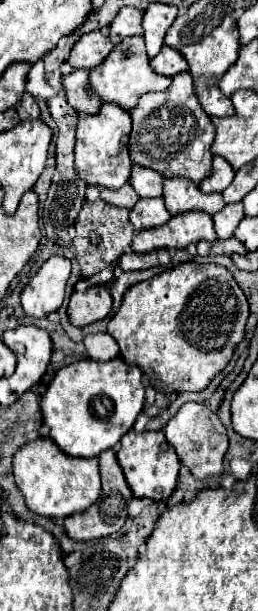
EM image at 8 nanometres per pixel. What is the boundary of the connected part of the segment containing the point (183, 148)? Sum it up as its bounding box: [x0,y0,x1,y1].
[128,71,214,197]

